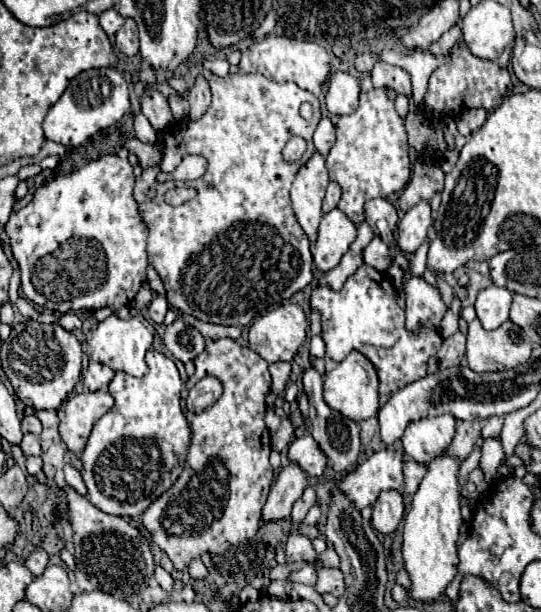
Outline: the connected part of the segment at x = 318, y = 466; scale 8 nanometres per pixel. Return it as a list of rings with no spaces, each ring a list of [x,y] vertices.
[[[311,434],[295,438],[289,444],[289,460],[297,462],[309,476],[321,476],[327,468],[327,456],[323,456],[323,450]]]

